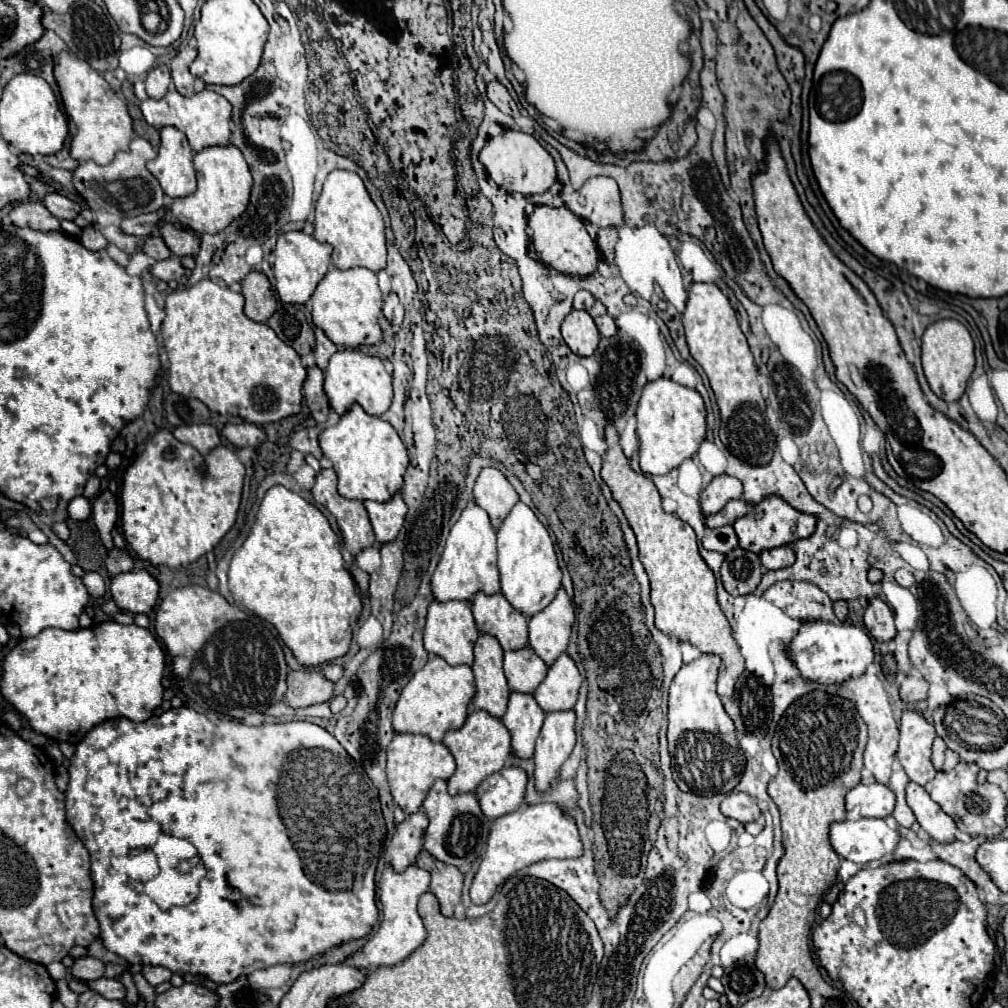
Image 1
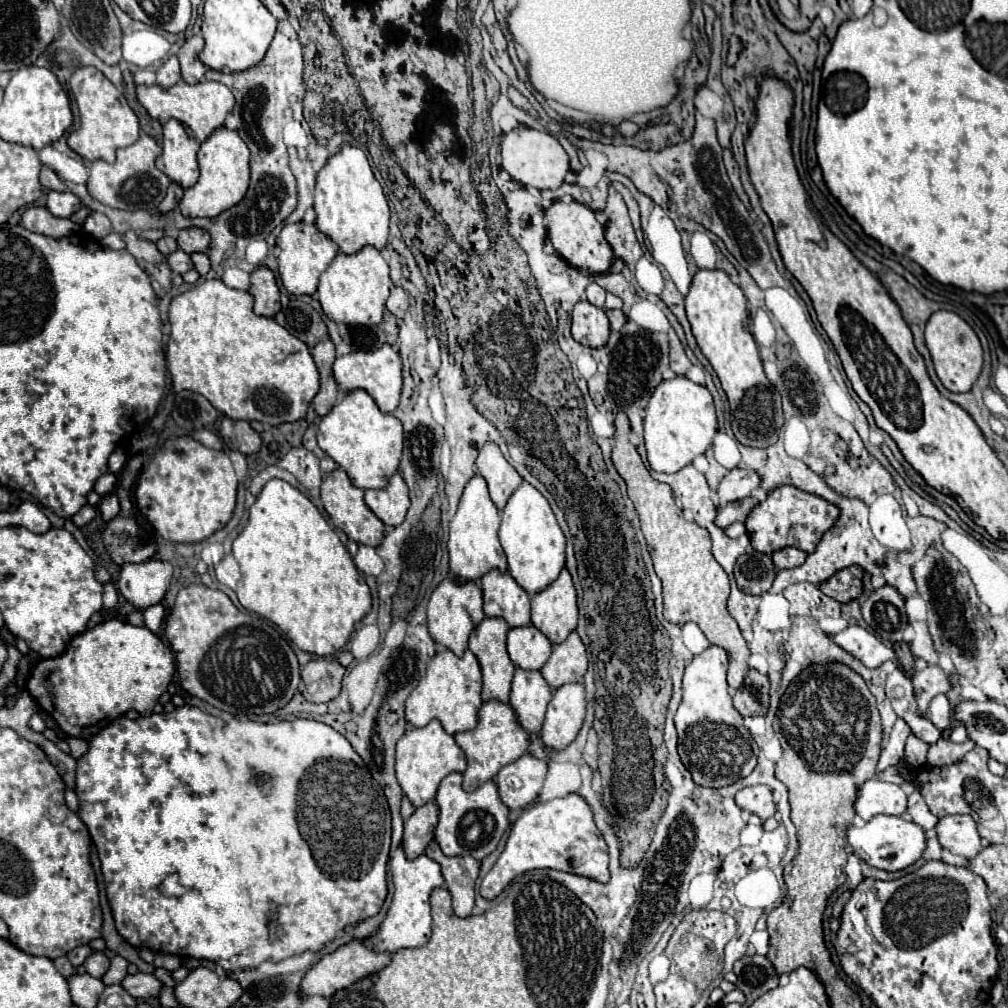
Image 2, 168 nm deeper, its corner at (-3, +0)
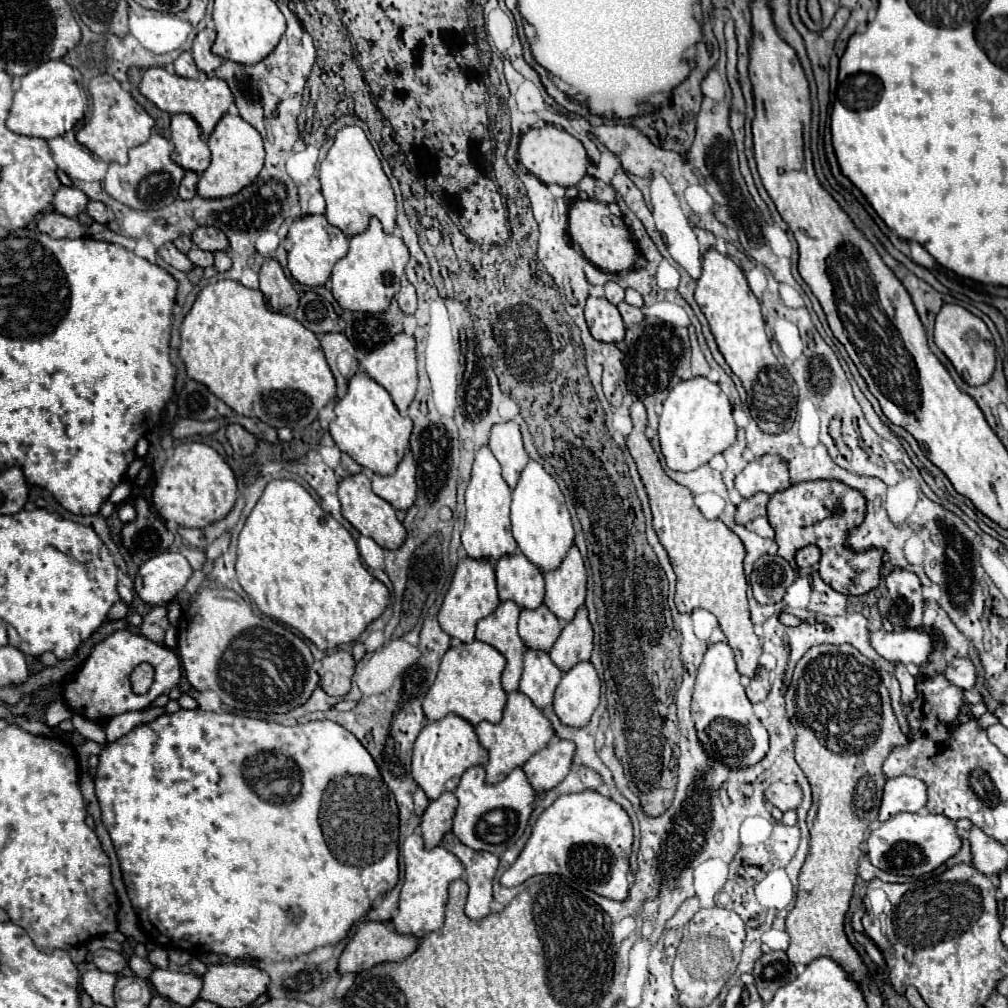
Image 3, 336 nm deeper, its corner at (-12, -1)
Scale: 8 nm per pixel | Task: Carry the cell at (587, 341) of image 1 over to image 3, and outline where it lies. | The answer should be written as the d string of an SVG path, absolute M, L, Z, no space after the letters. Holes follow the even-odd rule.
M589 297L585 305L585 319L591 335L603 343L619 343L625 337L625 325L619 309L605 297Z

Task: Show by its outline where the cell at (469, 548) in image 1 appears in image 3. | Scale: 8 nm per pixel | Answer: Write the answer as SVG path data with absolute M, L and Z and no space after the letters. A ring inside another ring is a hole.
M483 445L475 455L471 481L465 491L467 517L465 517L461 541L463 541L463 547L469 557L475 557L475 559L489 557L489 559L497 561L501 555L517 551L517 543L513 539L511 523L509 523L509 505L511 505L511 489L501 475L501 465L495 459L495 455L491 453L491 449L487 445Z

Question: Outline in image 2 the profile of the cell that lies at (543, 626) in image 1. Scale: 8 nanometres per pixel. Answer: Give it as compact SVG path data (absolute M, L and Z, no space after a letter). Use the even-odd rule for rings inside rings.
M564 568L556 582L546 590L538 592L532 600L532 626L544 632L552 646L562 644L568 638L568 632L576 630L578 608L576 592L568 570Z

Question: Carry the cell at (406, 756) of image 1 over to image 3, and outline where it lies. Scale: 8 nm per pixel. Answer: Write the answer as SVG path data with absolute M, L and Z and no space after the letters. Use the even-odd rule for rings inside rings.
M449 713L447 717L443 717L439 721L429 721L421 729L421 733L415 741L415 749L413 749L411 773L417 781L417 785L427 793L427 797L437 799L441 793L453 791L457 787L465 769L469 769L473 765L487 765L487 759L489 759L489 753L479 743L475 725L465 721L463 717L457 717L455 713Z

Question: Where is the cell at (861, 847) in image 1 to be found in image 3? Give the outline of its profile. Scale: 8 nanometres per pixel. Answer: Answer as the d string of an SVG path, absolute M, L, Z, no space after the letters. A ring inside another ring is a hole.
M897 813L889 821L881 823L881 827L871 831L867 847L867 855L871 857L871 863L875 867L895 875L919 877L935 871L947 859L957 855L961 851L961 837L957 833L955 823L945 815Z

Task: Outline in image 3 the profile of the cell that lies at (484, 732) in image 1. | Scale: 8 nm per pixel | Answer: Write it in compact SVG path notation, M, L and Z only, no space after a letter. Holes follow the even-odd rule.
M519 691L509 693L507 699L507 707L503 711L503 719L499 723L489 723L489 721L481 721L477 727L477 737L481 741L481 745L489 751L489 763L487 763L487 783L499 783L503 781L515 767L525 765L525 761L535 755L537 751L545 749L547 743L553 739L555 731L551 721L543 715L541 709L537 709L533 705L533 701L529 701L529 697L525 697Z

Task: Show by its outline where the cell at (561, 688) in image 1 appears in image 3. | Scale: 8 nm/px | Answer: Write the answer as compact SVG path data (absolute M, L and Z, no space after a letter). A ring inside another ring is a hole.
M581 605L581 609L577 609L573 621L569 621L563 627L563 631L561 631L559 639L553 643L549 655L551 655L551 661L561 671L567 671L575 663L589 661L591 649L593 649L593 629L587 619L587 607Z

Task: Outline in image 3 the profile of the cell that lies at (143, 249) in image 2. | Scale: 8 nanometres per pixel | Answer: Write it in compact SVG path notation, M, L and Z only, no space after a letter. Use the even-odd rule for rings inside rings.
M165 243L161 249L159 249L159 255L169 263L169 265L173 265L175 269L179 269L179 271L183 271L183 273L189 273L195 265L189 261L189 257L187 255L183 255L173 243Z

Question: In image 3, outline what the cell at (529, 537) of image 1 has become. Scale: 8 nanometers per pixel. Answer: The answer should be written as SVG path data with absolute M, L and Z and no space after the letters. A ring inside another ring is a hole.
M529 461L521 471L517 487L513 489L511 503L511 525L513 537L521 549L521 553L535 563L541 571L551 571L561 565L565 553L573 545L573 523L571 515L565 507L565 497L557 485L557 479L549 475L541 463Z

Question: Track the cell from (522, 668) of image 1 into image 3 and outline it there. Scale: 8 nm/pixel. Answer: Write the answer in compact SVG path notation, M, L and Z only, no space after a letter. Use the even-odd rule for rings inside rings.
M539 605L537 609L521 609L519 635L527 647L549 651L561 629L563 623L549 611L547 605Z

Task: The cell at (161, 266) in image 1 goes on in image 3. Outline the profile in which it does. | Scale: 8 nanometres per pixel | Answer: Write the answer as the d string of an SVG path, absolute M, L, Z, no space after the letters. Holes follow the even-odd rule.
M193 245L193 249L187 253L187 257L193 261L195 267L211 267L213 265L213 253L211 251L203 251L197 245Z

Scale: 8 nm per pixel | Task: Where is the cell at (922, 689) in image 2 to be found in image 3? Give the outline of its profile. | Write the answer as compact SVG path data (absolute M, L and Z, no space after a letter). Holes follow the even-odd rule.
M957 657L957 659L953 659L953 661L947 665L945 677L947 677L947 681L951 681L953 685L969 691L969 689L973 689L975 683L977 683L977 669L975 669L975 665L973 665L971 659L967 659L967 657Z

